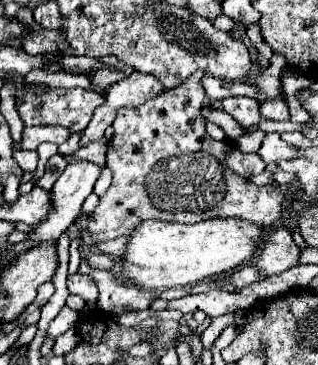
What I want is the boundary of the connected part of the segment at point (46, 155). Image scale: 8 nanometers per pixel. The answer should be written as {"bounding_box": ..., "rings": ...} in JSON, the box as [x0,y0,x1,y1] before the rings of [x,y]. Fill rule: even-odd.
{"bounding_box":[34,143,58,179],"rings":[[[42,143],[38,146],[36,151],[38,154],[38,164],[35,170],[34,179],[42,177],[42,173],[44,173],[46,169],[48,160],[58,153],[58,146],[52,143]]]}

